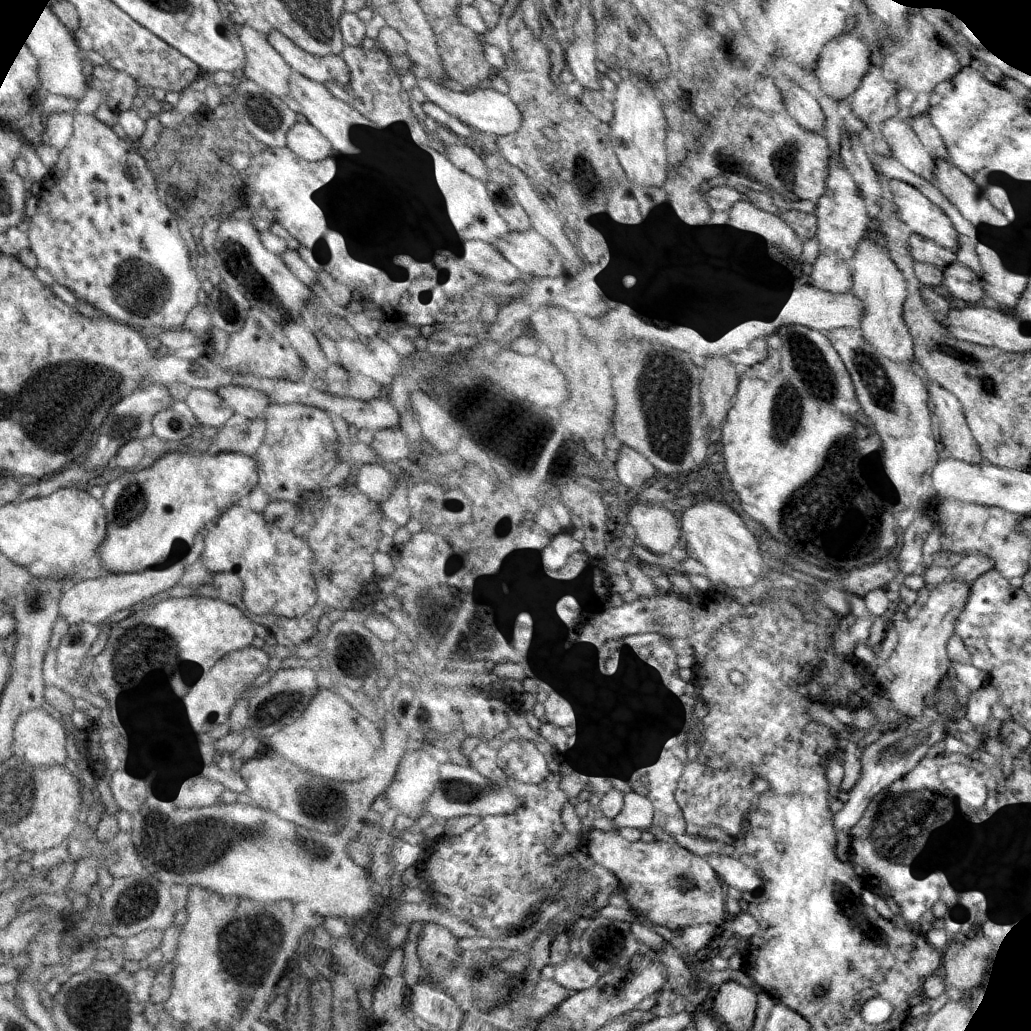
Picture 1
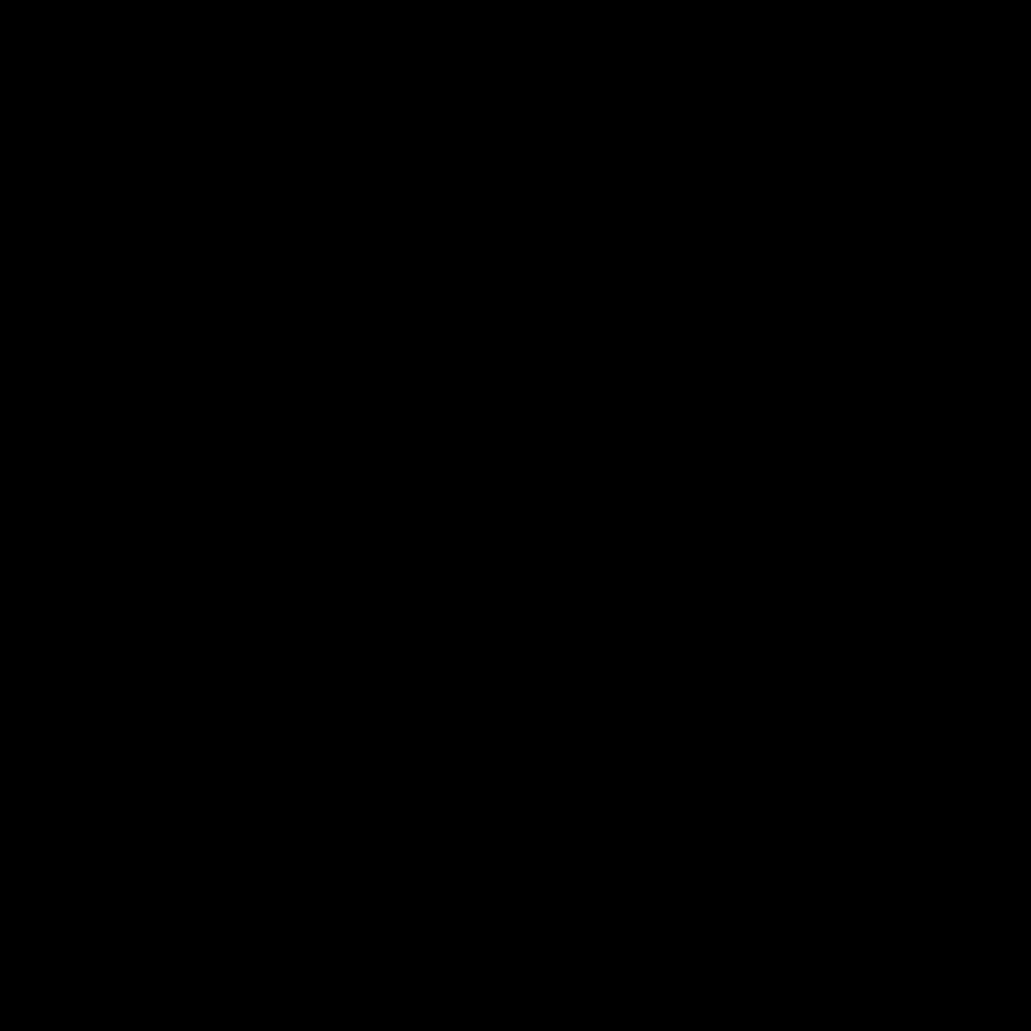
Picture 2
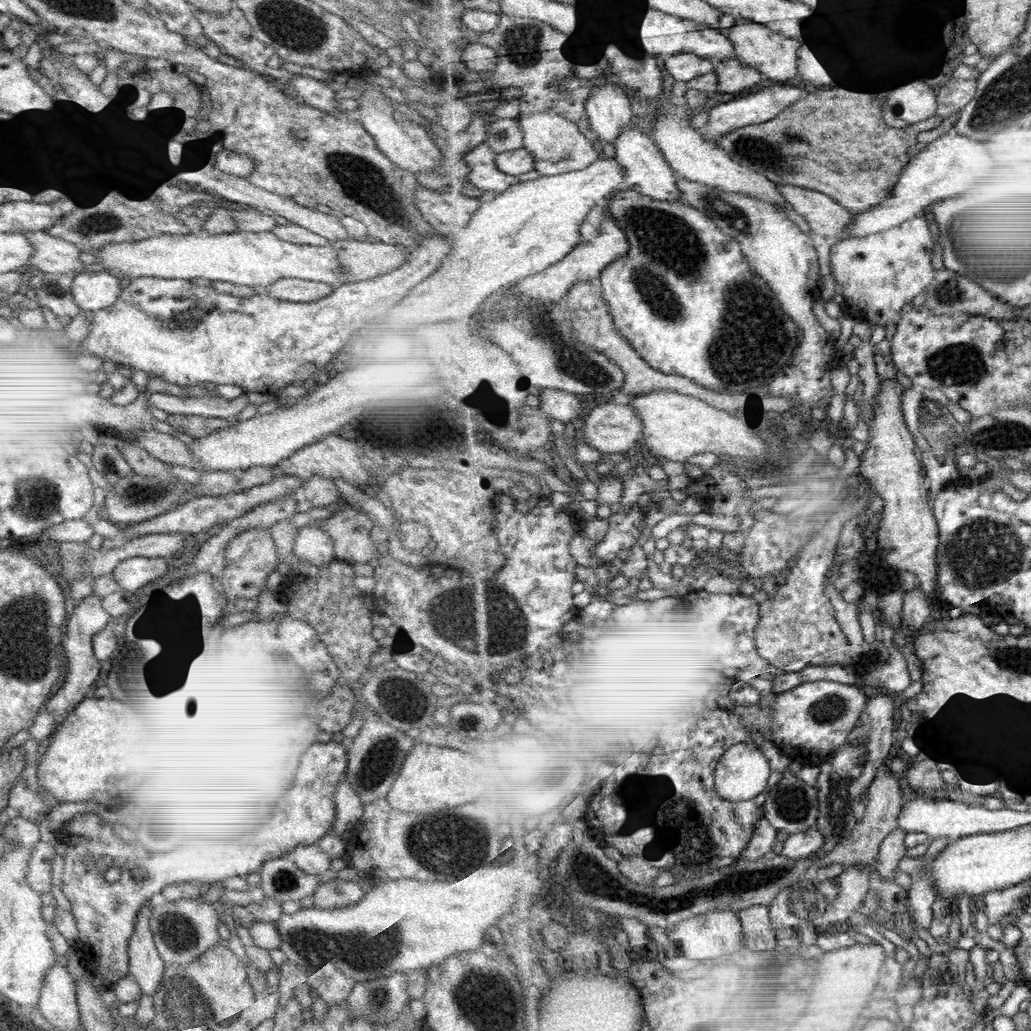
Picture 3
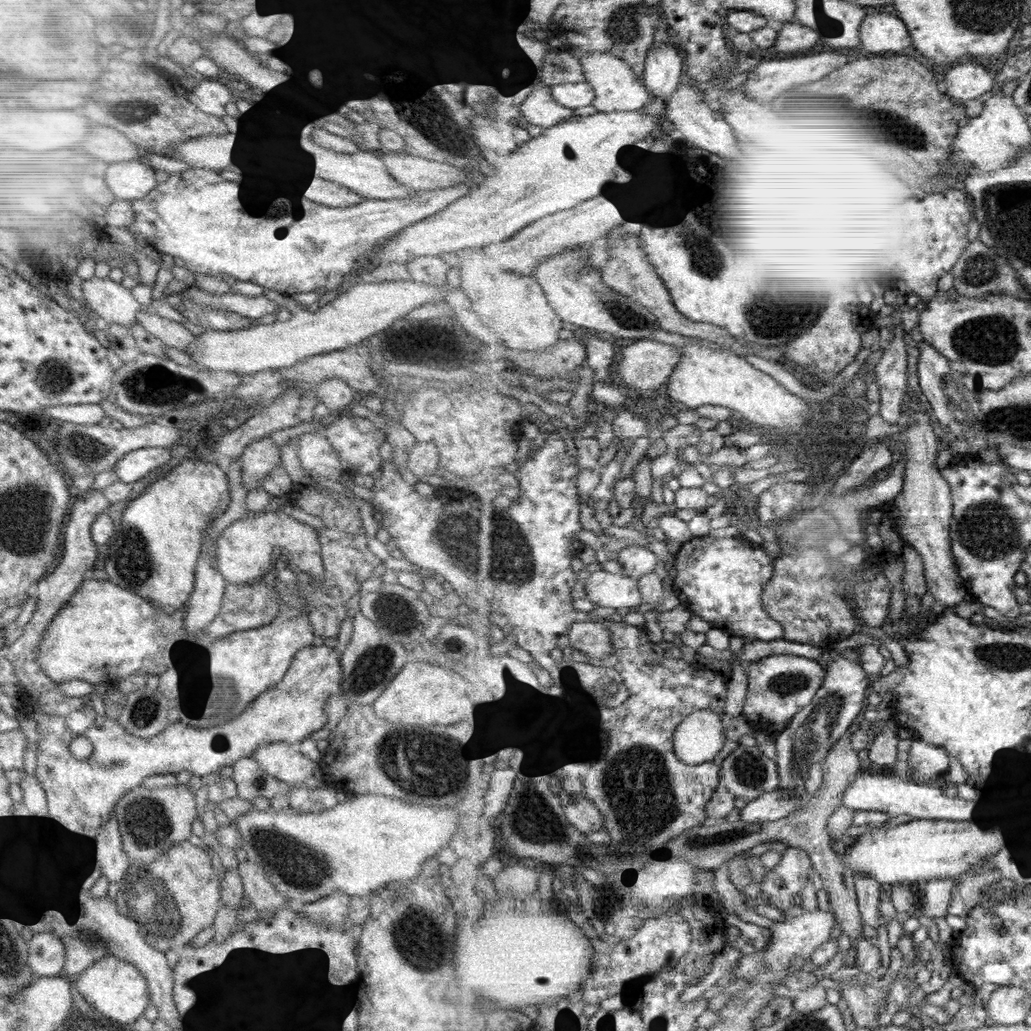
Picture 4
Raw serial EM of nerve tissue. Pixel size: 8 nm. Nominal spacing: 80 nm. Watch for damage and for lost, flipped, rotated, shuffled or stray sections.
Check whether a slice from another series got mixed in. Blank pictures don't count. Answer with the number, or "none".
none

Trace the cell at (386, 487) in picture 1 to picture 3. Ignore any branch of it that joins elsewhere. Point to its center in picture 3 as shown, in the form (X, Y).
(310, 545)

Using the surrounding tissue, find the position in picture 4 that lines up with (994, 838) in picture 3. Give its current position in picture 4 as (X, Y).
(946, 826)

